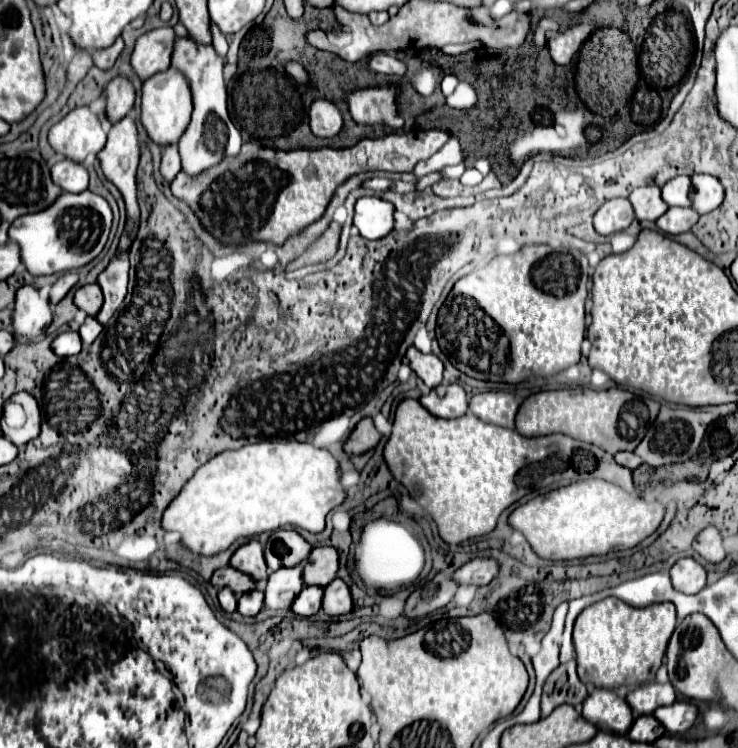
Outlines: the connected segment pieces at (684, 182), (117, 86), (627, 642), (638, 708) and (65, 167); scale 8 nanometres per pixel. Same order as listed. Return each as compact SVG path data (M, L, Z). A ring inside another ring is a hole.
M676 176L662 186L662 198L668 206L690 206L688 192L690 192L688 176Z
M118 76L112 82L108 82L108 86L104 88L104 96L106 96L104 120L108 124L114 124L120 118L124 118L132 110L136 98L132 84L124 76Z
M604 598L586 610L582 610L574 624L574 646L576 646L576 662L578 662L578 676L584 684L594 684L596 688L620 688L622 684L640 684L652 682L656 670L662 666L662 658L668 646L668 640L674 632L676 624L676 610L672 602L650 604L648 608L632 608L618 598Z
M652 682L652 684L644 684L636 690L632 690L626 696L626 702L630 704L630 708L636 714L652 714L656 708L670 706L672 702L676 702L676 692L670 682L666 682L666 684Z
M62 160L50 168L52 182L60 186L64 192L84 192L88 188L88 172L82 164L76 164L72 160Z

